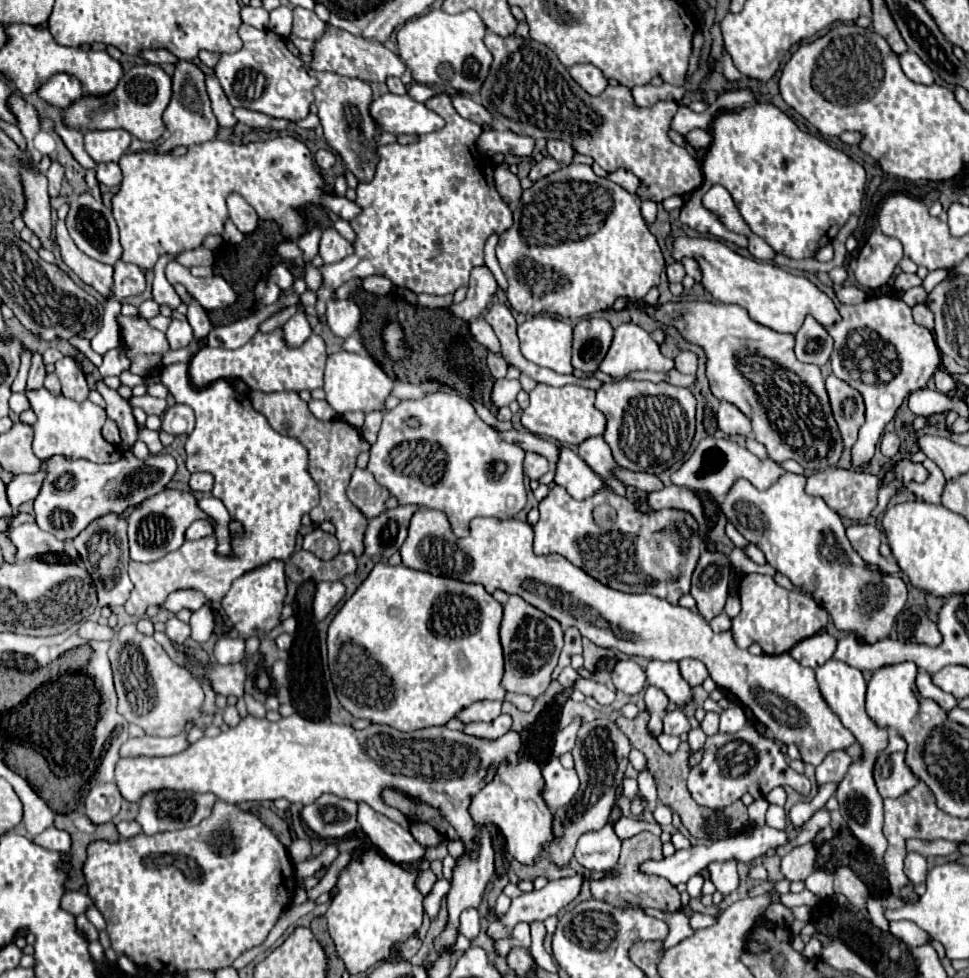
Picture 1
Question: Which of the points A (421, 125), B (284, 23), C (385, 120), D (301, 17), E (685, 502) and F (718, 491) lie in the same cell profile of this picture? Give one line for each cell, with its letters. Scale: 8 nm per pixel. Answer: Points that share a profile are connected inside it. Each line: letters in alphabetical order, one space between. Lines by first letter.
A C
B
D
E
F

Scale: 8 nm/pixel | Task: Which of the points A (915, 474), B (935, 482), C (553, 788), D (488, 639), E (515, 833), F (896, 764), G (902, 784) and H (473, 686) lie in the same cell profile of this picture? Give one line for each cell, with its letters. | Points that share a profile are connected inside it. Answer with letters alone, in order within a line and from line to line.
A
B
C
D H
E
F G

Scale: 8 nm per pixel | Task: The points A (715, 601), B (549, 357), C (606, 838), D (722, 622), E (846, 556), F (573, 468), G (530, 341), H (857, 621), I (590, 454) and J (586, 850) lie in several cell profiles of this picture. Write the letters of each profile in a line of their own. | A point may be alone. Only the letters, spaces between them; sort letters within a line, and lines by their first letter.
A
B G
C J
D
E H
F
I

